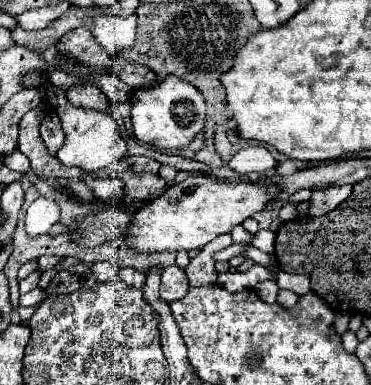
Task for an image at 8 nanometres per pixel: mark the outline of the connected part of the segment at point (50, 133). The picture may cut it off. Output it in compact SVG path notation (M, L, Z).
M46 114L40 122L40 136L46 142L48 150L52 154L56 154L62 148L62 142L64 142L64 132L62 132L62 126L60 126L60 118L54 116L54 114Z

